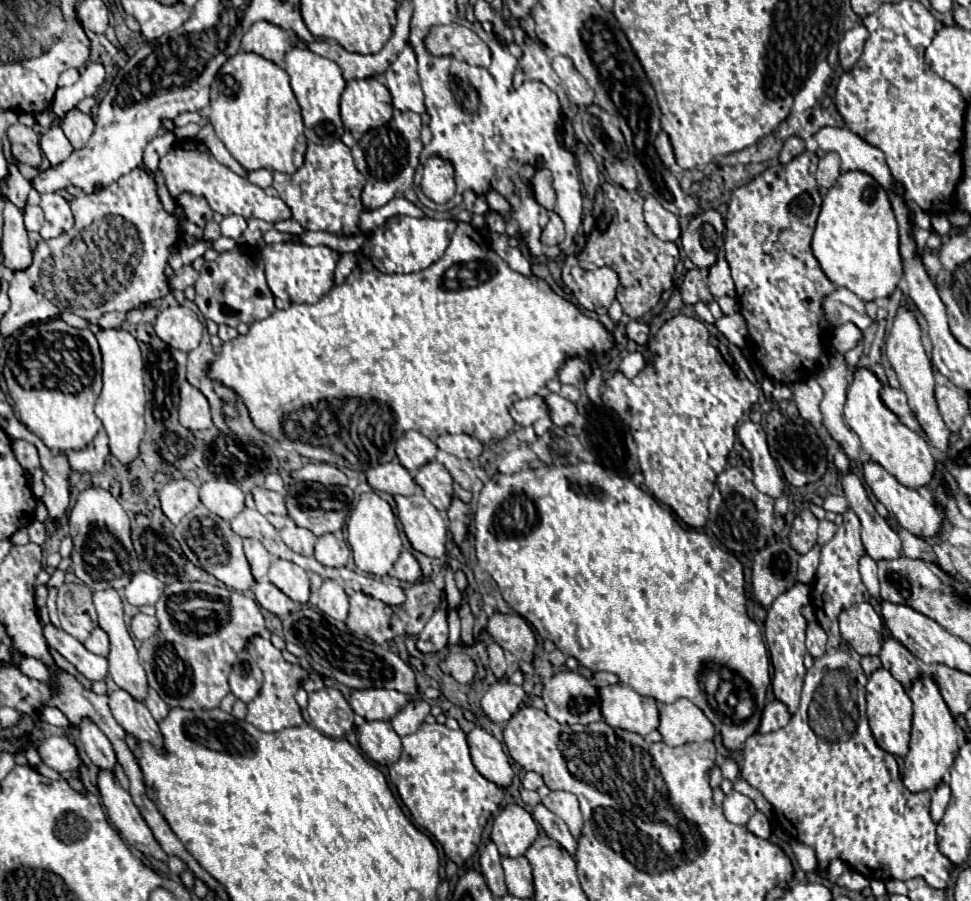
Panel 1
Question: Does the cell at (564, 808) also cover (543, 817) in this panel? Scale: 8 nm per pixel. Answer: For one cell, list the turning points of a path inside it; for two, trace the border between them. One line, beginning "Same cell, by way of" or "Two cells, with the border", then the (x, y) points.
Two cells, with the border (543, 804), (555, 816), (563, 820), (569, 827), (571, 834), (578, 839)

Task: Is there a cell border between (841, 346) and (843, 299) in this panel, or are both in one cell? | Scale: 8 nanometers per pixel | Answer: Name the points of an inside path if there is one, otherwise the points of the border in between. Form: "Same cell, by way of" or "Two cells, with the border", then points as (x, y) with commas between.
Two cells, with the border (830, 332), (835, 330), (837, 326), (841, 326), (841, 324), (849, 324), (849, 322), (855, 324), (857, 328), (860, 328), (863, 331)

